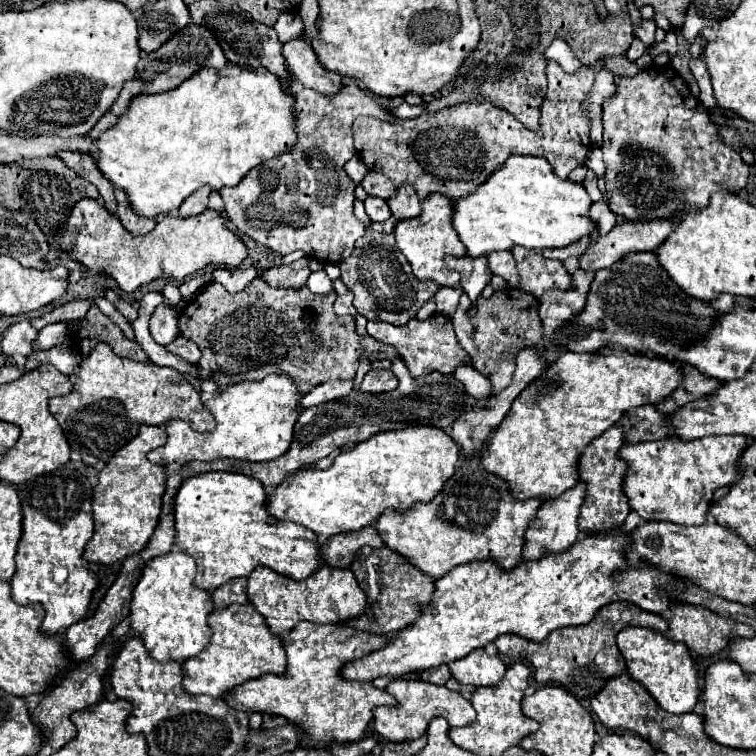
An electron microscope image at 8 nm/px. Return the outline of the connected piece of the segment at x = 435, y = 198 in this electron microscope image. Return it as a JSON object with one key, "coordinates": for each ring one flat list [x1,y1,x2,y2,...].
{"coordinates":[[431,193,423,201,423,211,419,217,413,217,409,221,399,221,395,225,395,237,397,237,397,247,405,253,417,279,431,279,437,285,457,287,459,285,459,273,447,269,443,263,443,257,445,255,462,257,467,254,467,251,465,245,459,241,453,225,451,225,451,207,453,207,451,199,447,199,441,193]]}

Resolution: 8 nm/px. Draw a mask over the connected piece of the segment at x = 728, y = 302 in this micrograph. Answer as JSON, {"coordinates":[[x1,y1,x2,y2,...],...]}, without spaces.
{"coordinates":[[721,293,717,298,709,302,713,307,722,312,729,313,735,308,734,297,728,293]]}

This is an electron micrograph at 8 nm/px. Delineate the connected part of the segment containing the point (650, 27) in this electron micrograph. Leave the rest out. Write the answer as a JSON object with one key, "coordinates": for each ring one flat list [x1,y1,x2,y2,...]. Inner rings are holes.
{"coordinates":[[643,21,641,27,635,31,635,37,639,37,645,45,655,45,655,31,657,31,655,21]]}

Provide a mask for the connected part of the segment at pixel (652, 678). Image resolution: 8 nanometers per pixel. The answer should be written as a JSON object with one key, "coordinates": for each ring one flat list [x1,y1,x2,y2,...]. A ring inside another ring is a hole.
{"coordinates":[[625,627,617,635,617,645,627,661,627,673,653,695,653,699,661,705,661,709,675,715,693,711,701,695,699,669,685,643,681,641,675,643,673,639,665,637,663,633,657,633,655,629]]}

